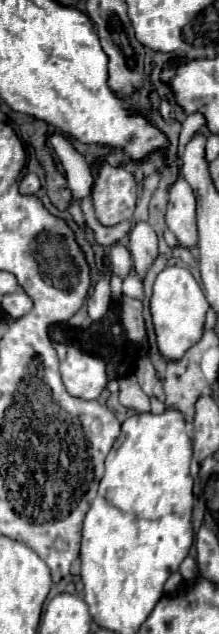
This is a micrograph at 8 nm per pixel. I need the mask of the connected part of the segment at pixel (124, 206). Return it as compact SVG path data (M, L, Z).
M101 162L91 198L95 204L97 220L103 226L115 226L133 216L137 186L129 172Z

